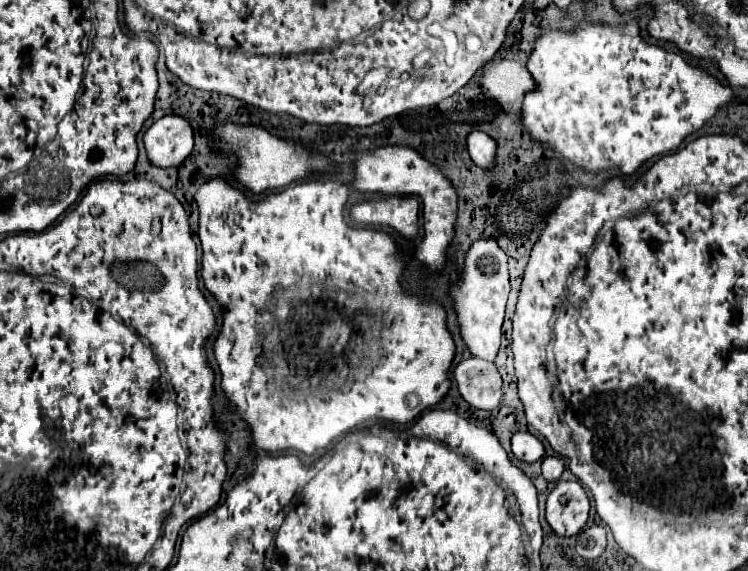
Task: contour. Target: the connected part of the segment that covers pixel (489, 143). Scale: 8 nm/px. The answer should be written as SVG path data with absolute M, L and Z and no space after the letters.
M472 132L468 136L468 152L470 152L470 158L474 160L476 166L480 166L482 170L486 172L492 172L494 166L496 166L496 140L490 138L488 134L484 132Z

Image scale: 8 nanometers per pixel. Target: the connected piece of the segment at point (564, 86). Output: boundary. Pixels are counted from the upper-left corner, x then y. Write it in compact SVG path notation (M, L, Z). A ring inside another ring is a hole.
M580 22L574 30L550 30L542 38L538 38L536 48L534 48L534 52L532 52L530 60L528 60L528 70L534 76L534 80L538 82L538 90L526 94L526 98L524 98L524 106L522 106L522 122L524 122L524 126L530 130L534 140L540 140L546 146L558 150L570 162L574 162L576 166L582 166L584 170L590 170L590 172L600 172L604 168L618 166L622 174L634 174L648 158L652 158L656 154L674 152L688 134L692 134L708 118L712 118L722 104L732 100L732 90L728 86L720 86L706 72L702 72L700 68L690 66L678 52L668 52L668 50L664 50L664 48L660 48L656 44L644 42L640 38L640 34L638 34L638 26L636 24L626 24L624 28L608 28L606 24Z

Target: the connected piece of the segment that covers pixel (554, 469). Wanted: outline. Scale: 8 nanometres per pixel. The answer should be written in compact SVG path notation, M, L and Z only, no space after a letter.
M558 456L544 458L544 462L542 462L542 476L544 476L546 482L558 482L562 472L564 472L562 458L558 458Z

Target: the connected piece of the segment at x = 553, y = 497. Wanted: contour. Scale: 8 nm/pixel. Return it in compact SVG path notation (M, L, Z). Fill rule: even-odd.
M558 482L546 500L546 520L558 536L572 536L588 520L590 500L578 482Z

